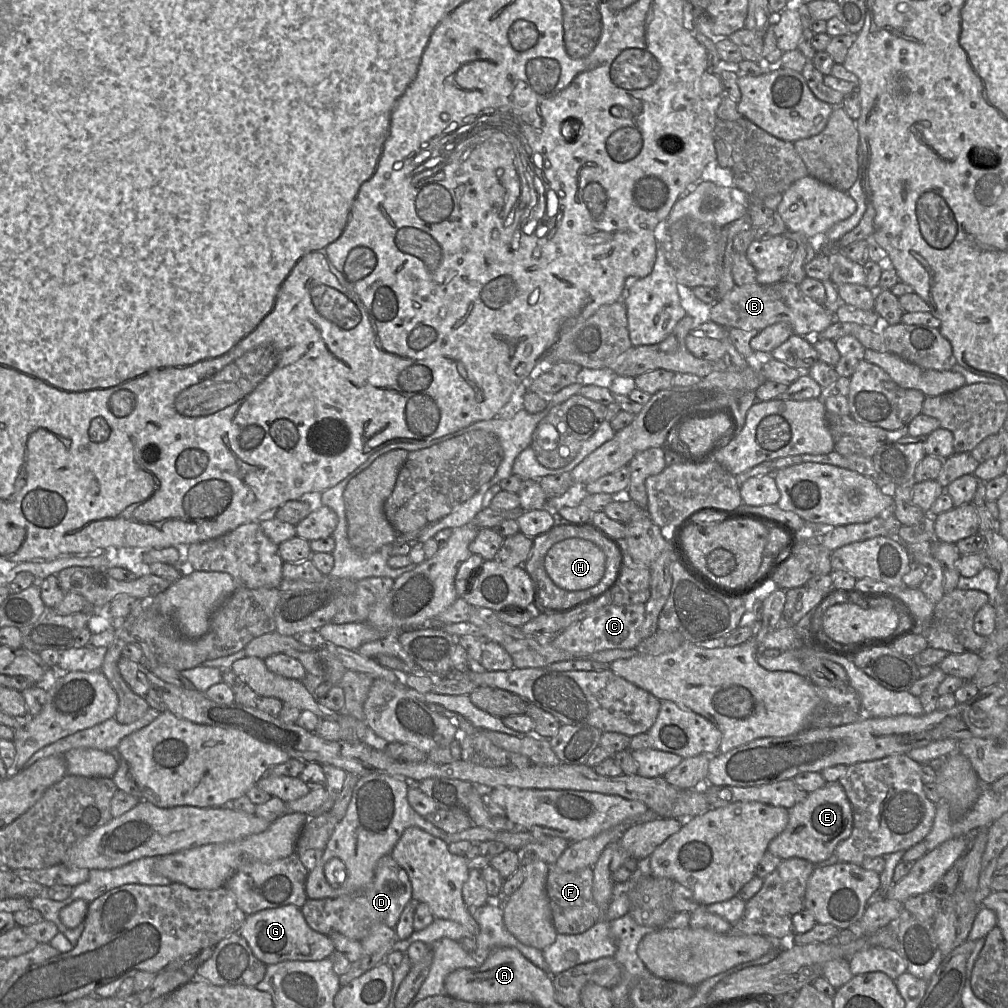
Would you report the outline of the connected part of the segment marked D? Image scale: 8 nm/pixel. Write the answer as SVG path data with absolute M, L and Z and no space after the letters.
M389 854L377 862L373 880L363 890L338 898L308 898L300 909L314 931L324 935L338 932L361 941L375 924L383 923L395 929L403 909L412 898L412 886L406 871Z

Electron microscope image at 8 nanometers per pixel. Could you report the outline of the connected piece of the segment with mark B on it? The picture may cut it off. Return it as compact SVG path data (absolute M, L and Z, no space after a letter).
M784 279L774 284L735 285L723 298L712 304L710 321L726 329L760 331L770 325L783 322L791 326L794 334L812 337L838 320L836 314L830 313L824 305L806 296L798 285Z

